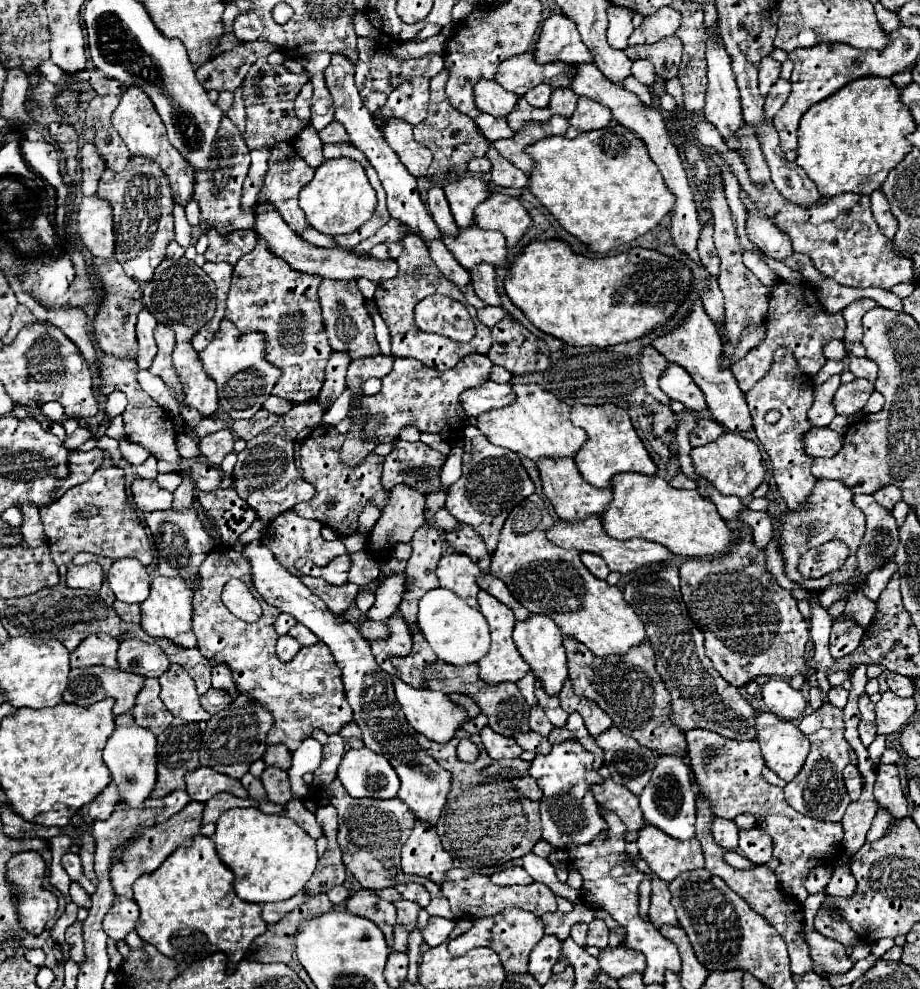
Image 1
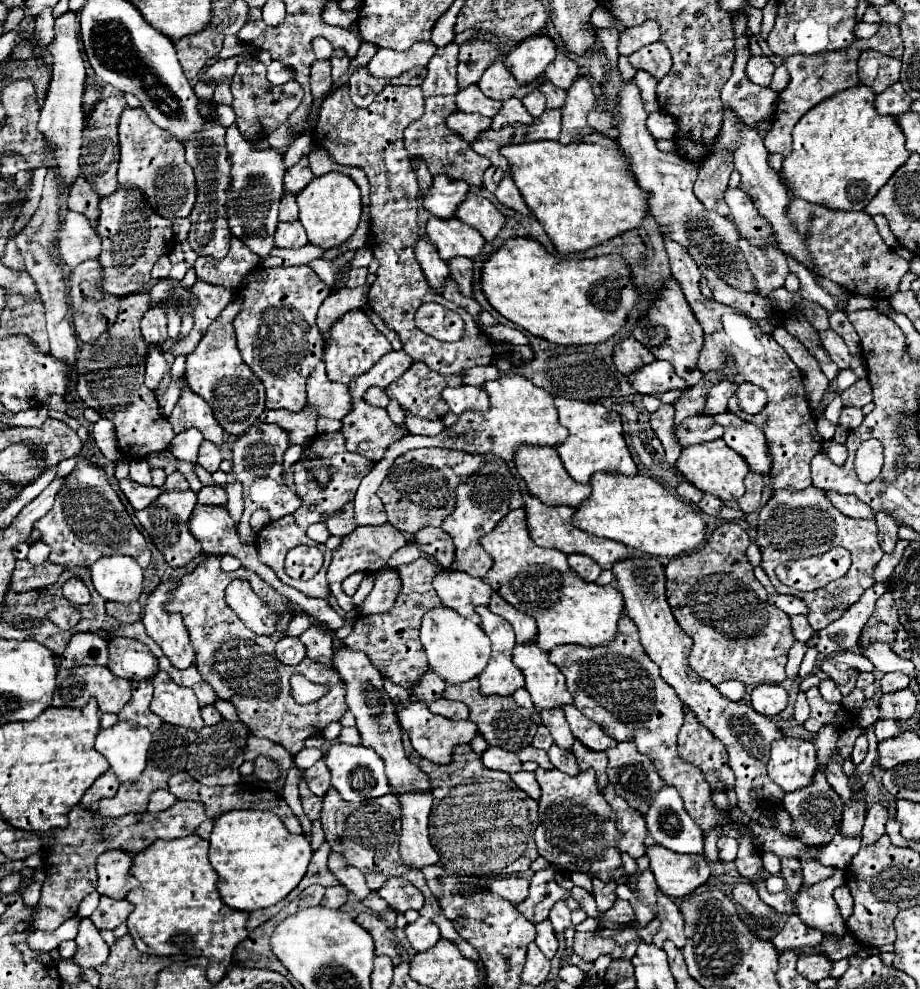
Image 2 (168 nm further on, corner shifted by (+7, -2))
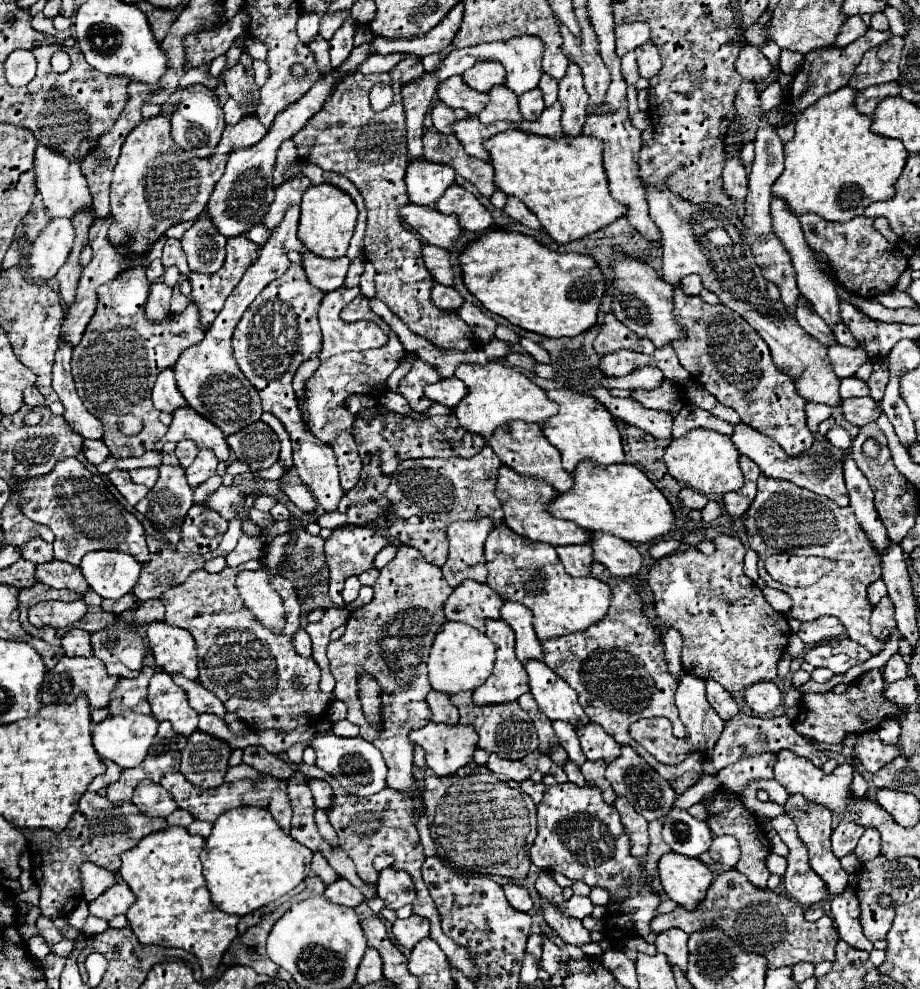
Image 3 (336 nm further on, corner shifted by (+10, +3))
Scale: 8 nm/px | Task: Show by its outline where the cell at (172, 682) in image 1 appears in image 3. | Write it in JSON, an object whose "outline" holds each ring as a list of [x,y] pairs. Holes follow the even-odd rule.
{"outline":[[[165,671],[155,673],[149,681],[149,705],[157,721],[171,721],[173,729],[181,735],[189,737],[197,729],[197,711],[189,705],[187,693],[173,685],[171,675]]]}

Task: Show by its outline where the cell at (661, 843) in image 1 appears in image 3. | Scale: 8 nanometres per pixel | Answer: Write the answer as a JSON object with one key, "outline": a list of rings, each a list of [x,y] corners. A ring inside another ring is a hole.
{"outline":[[[665,853],[659,859],[659,877],[667,897],[685,909],[693,909],[707,893],[713,875],[711,869],[693,857],[679,853]]]}

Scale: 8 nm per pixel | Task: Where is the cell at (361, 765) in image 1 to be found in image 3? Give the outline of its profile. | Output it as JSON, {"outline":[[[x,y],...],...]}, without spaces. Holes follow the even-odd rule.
{"outline":[[[325,733],[325,735],[317,735],[311,741],[311,747],[317,753],[317,767],[321,767],[325,773],[333,775],[341,787],[355,797],[369,797],[379,793],[381,789],[385,789],[385,761],[379,753],[379,749],[365,741],[363,737],[337,737],[333,733]]]}

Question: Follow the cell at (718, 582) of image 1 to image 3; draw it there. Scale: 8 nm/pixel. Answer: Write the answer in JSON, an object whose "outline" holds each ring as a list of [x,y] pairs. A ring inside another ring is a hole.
{"outline":[[[717,535],[713,539],[713,555],[703,555],[699,549],[689,547],[681,553],[665,555],[657,561],[647,577],[653,591],[657,625],[677,627],[683,635],[683,667],[689,675],[719,681],[727,691],[741,691],[757,681],[773,681],[777,677],[777,661],[783,657],[789,641],[789,625],[785,615],[777,613],[765,599],[761,589],[743,573],[745,545],[737,537]]]}

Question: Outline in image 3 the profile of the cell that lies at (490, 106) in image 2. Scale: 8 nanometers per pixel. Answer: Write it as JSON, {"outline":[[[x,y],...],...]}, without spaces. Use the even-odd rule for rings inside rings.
{"outline":[[[459,75],[457,77],[449,77],[447,81],[443,81],[439,85],[439,99],[447,105],[447,107],[461,107],[465,111],[469,111],[471,115],[479,115],[485,105],[489,103],[489,95],[487,93],[479,93],[475,89],[471,89]]]}

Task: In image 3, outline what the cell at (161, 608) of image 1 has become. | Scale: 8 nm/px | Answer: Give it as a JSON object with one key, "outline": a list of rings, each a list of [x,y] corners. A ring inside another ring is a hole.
{"outline":[[[153,621],[147,625],[147,641],[163,671],[197,679],[197,651],[189,631],[167,625],[165,621]]]}

